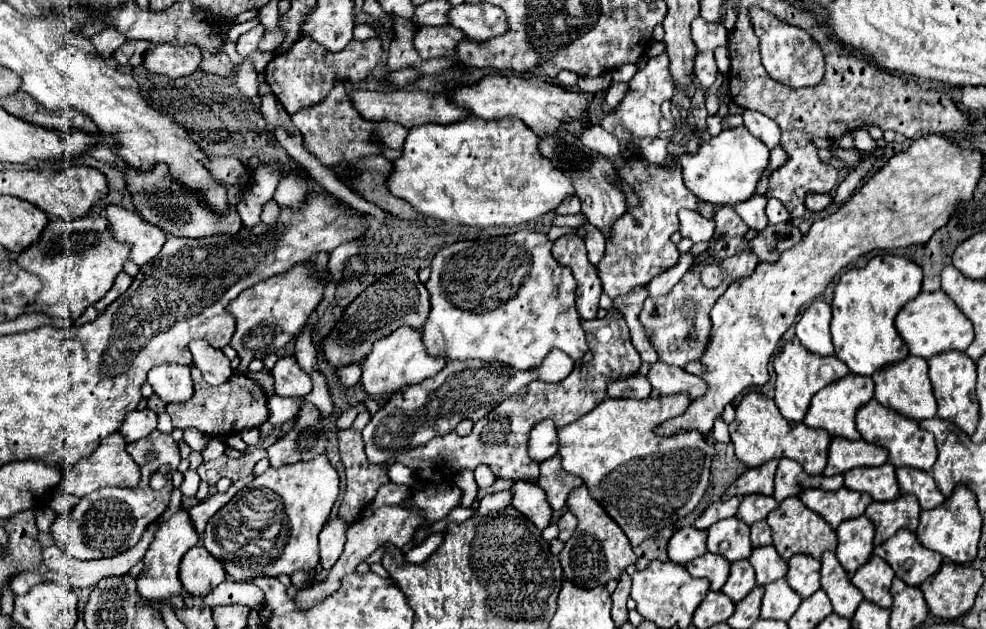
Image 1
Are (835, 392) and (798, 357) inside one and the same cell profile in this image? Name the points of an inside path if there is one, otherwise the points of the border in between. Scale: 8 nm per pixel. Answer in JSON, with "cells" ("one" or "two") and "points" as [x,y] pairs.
{"cells":"two","points":[[803,422],[814,395],[830,385],[830,383],[843,379],[851,372]]}

